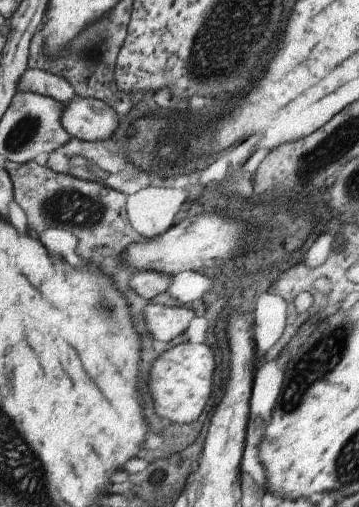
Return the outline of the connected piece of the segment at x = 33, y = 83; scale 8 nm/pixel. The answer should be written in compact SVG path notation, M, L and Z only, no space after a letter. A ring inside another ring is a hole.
M26 68L17 83L18 92L32 92L51 97L60 103L70 101L76 93L64 77L38 68Z

